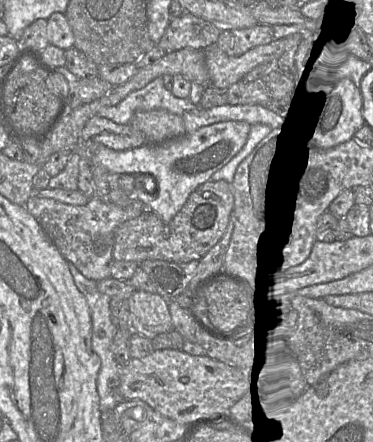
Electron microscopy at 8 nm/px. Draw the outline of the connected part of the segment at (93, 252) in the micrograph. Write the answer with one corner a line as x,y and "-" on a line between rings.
32,195
25,204
26,210
37,220
63,257
73,263
86,278
95,281
111,277
110,263
113,260
116,228
139,216
145,211
145,207
140,200
135,200
126,207
119,207
96,196
90,197
87,204
82,206
37,195

